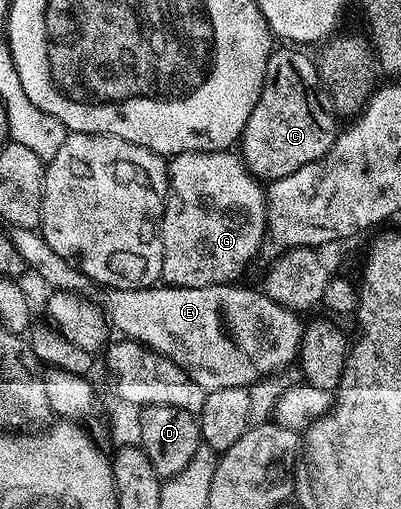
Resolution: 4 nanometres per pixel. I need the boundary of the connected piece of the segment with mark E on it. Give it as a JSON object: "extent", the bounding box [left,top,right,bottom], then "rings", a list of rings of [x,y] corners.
{"extent":[102,283,305,392],"rings":[[[215,283],[209,287],[170,287],[167,285],[153,285],[151,287],[133,287],[131,289],[112,289],[107,292],[105,299],[102,299],[102,305],[106,318],[113,328],[116,327],[121,332],[121,336],[127,337],[145,347],[149,351],[156,351],[159,355],[164,355],[170,361],[174,361],[184,372],[194,381],[198,381],[198,385],[202,385],[205,392],[214,389],[222,389],[223,387],[247,387],[251,388],[252,384],[260,379],[266,379],[269,375],[274,375],[288,369],[288,366],[297,362],[300,353],[300,339],[304,335],[305,324],[300,323],[301,316],[297,312],[286,309],[282,305],[278,305],[278,301],[274,301],[269,295],[264,294],[263,290],[256,289],[250,291],[246,287],[236,287],[240,285],[225,285],[223,283]]]}

